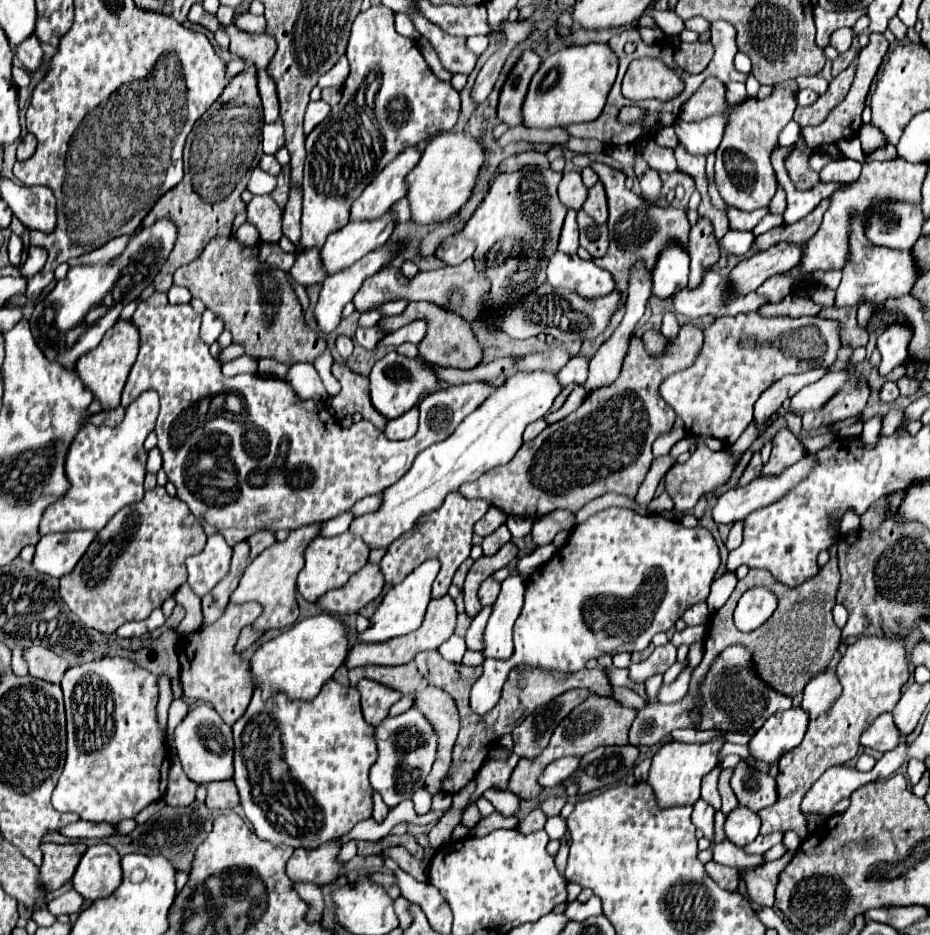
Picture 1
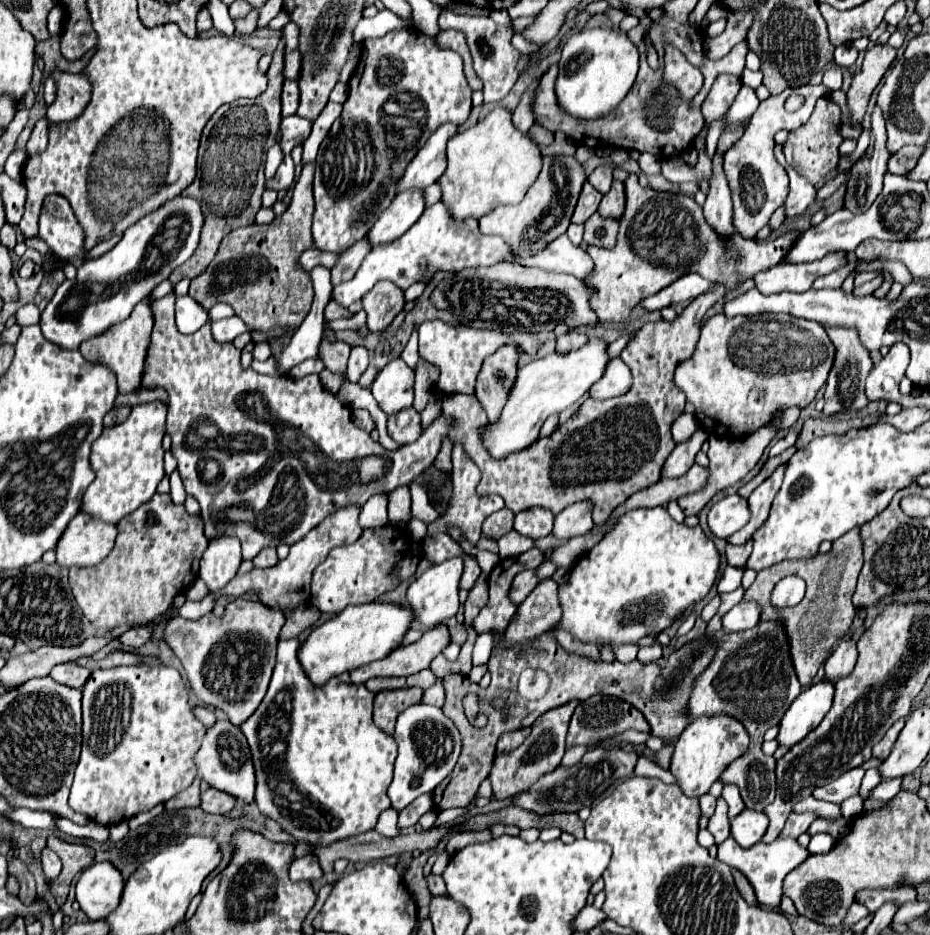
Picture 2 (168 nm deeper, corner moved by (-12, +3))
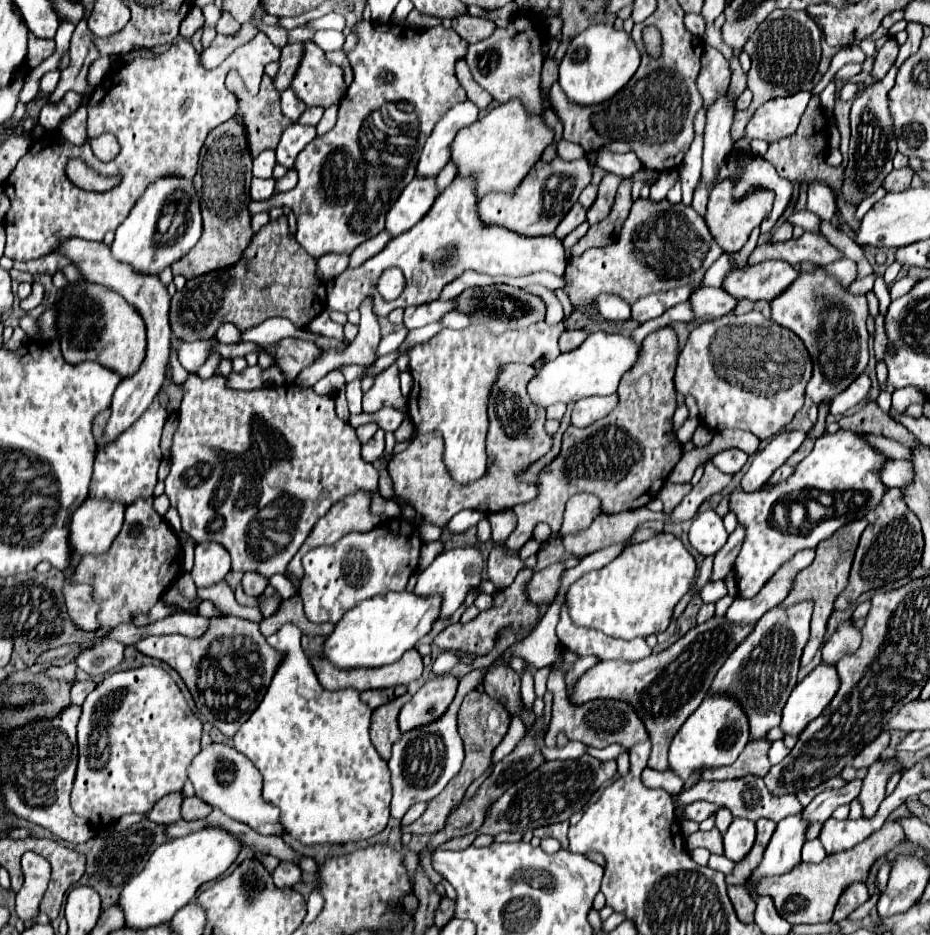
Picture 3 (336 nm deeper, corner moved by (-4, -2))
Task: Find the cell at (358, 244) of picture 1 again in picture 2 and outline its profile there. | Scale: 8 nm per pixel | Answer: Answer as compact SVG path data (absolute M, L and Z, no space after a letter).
M409 189L399 193L393 203L375 219L365 239L375 247L399 239L423 213L425 199L421 189Z

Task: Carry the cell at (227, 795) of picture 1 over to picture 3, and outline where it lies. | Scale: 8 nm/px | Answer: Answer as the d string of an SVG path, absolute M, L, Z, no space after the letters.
M191 796L191 798L183 800L181 816L183 816L183 820L199 820L199 818L207 818L211 810L213 808L209 804L205 804L203 800L199 800L197 796Z

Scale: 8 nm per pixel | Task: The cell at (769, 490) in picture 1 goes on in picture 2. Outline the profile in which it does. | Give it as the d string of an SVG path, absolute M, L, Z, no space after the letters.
M737 493L727 495L711 507L709 527L717 537L727 539L743 525L747 525L747 513L751 513L751 509L747 509L747 499Z

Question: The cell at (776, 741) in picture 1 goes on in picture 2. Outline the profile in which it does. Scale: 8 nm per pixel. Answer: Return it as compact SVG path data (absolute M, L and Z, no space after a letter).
M821 681L805 689L791 703L791 707L787 709L787 713L779 723L779 735L777 735L779 747L791 749L823 721L833 703L833 691L835 691L833 683Z

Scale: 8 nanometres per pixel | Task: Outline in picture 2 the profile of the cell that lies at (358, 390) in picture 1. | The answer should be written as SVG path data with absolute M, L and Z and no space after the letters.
M323 339L323 343L321 343L321 359L327 365L327 369L333 371L333 373L345 375L349 351L351 351L351 347L347 343L343 343L343 341L337 341L335 345L331 345L331 343L327 343Z

